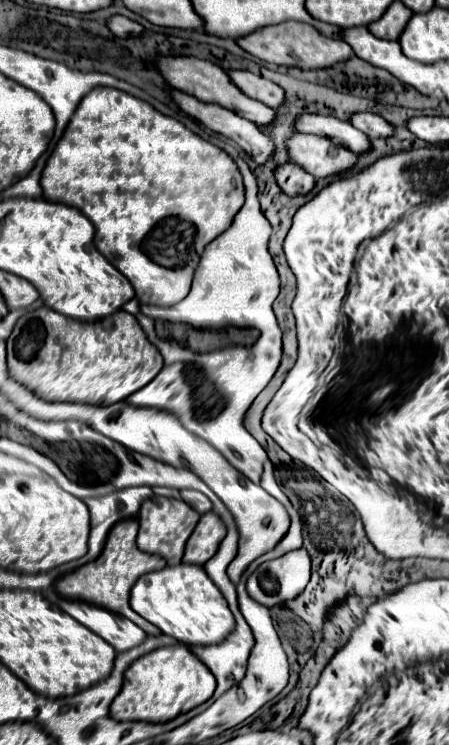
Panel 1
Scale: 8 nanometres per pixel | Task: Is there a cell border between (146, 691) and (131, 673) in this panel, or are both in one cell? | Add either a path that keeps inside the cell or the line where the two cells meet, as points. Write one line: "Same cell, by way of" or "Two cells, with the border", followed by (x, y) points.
Same cell, by way of (142, 678)

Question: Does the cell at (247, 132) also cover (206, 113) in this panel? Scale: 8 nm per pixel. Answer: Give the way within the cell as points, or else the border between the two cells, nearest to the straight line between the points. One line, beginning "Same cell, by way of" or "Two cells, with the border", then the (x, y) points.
Same cell, by way of (227, 120)

